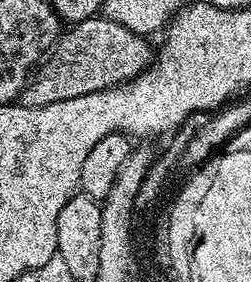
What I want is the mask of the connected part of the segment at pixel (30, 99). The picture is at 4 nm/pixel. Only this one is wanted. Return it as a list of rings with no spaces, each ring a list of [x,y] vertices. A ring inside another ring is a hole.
[[[103,17],[71,24],[31,72],[18,102],[22,107],[54,105],[54,101],[70,101],[74,97],[86,97],[86,93],[98,93],[120,83],[129,83],[153,62],[154,47],[148,43],[151,42],[145,36],[126,29],[126,25]]]

